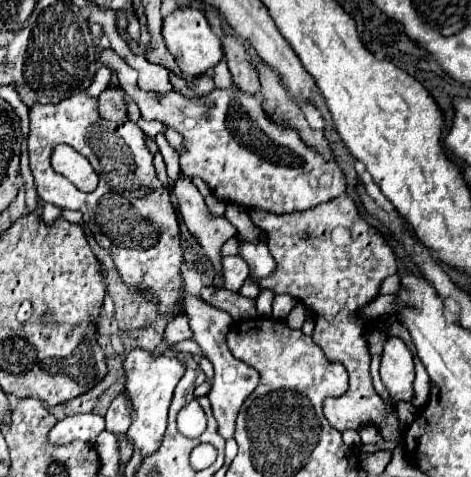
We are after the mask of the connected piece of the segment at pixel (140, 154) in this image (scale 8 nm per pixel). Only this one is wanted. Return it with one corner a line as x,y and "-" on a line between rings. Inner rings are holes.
78,92
58,104
32,106
28,152
38,196
54,206
82,212
84,224
94,234
94,240
110,252
122,282
132,290
150,290
156,294
160,316
184,314
184,254
178,236
178,216
170,202
170,192
156,176
146,134
134,122
116,124
100,118
98,100
86,92
-
56,144
68,144
90,160
100,178
94,194
80,192
72,182
54,172
50,156
-
106,194
124,198
102,200
-
118,230
122,230
122,236
114,242
110,234
118,234

